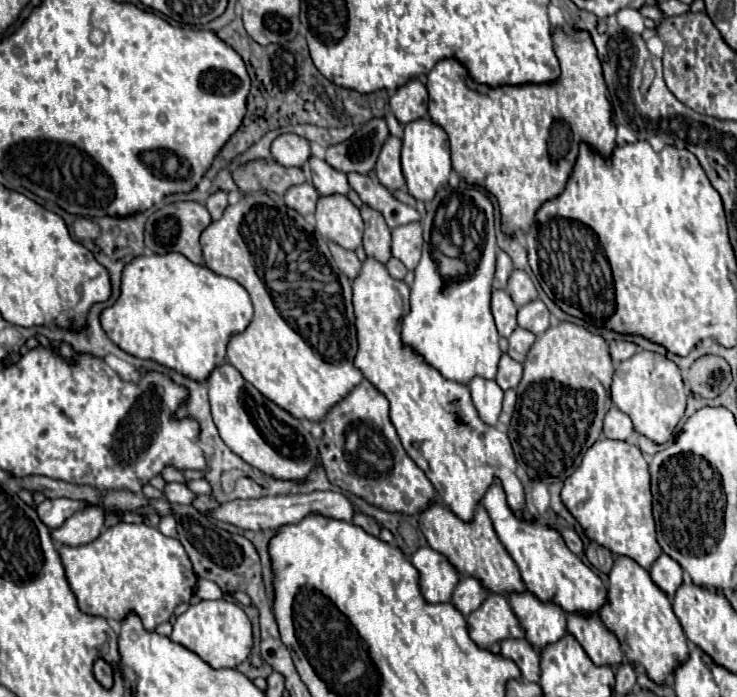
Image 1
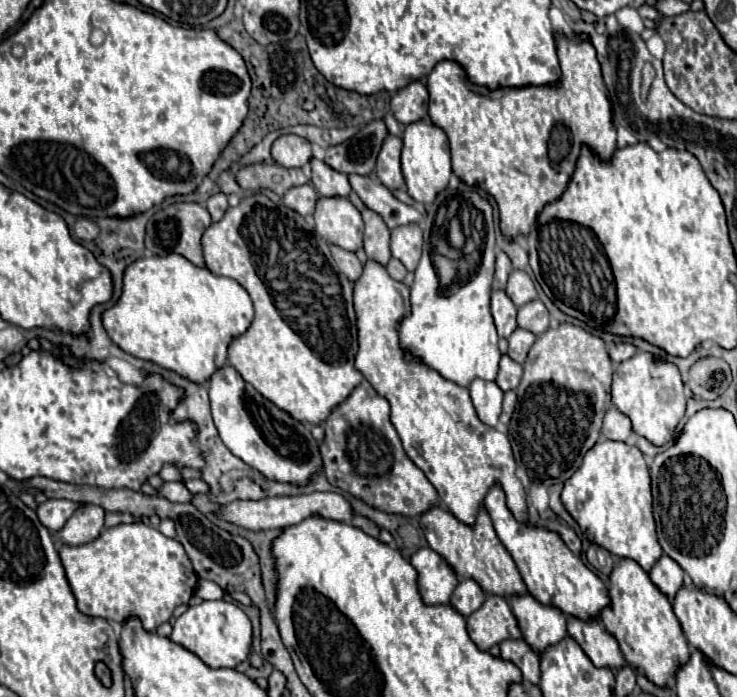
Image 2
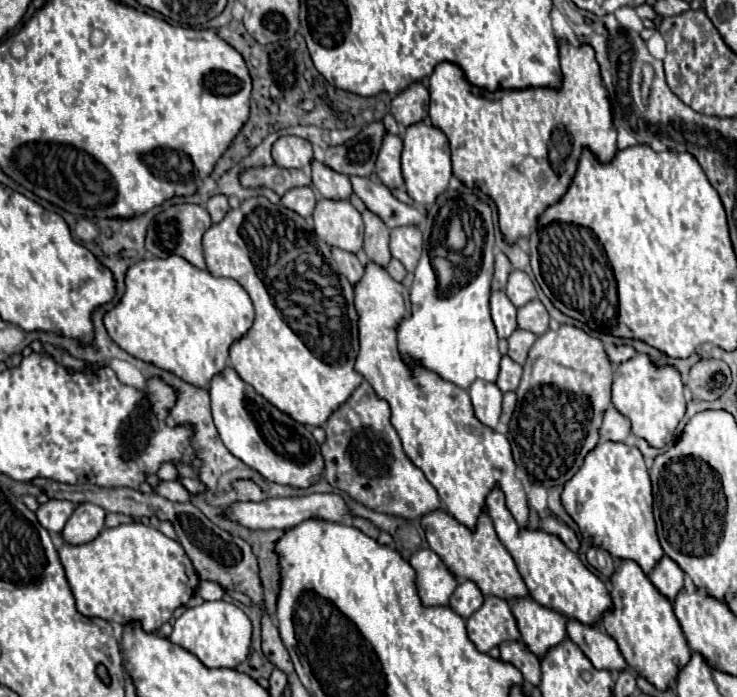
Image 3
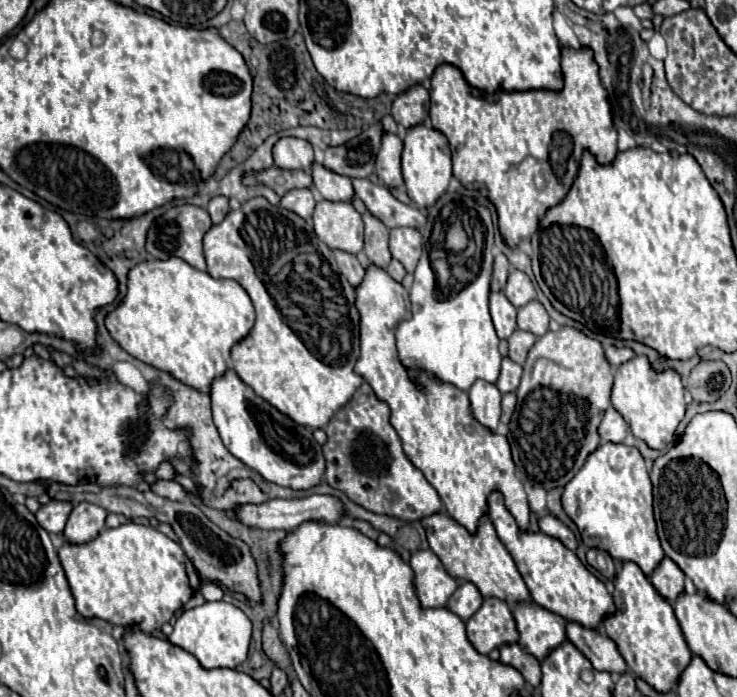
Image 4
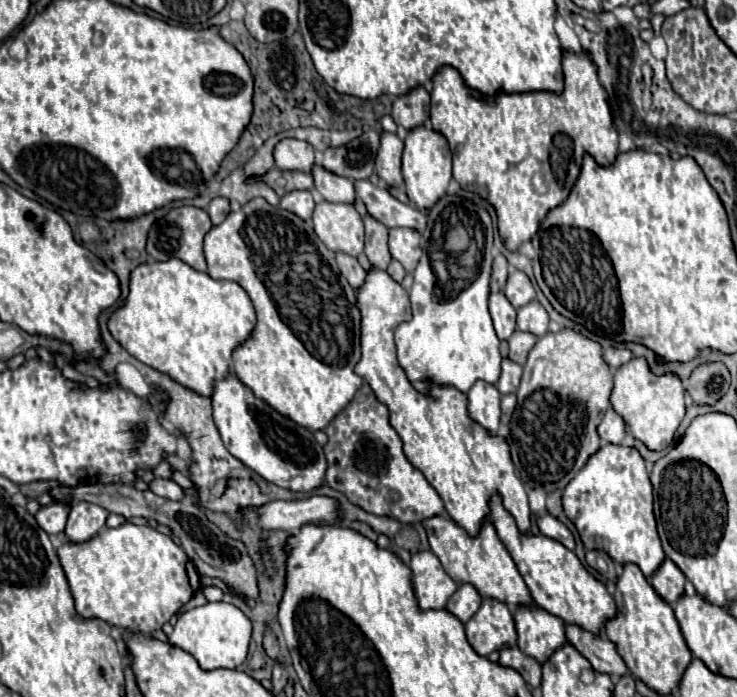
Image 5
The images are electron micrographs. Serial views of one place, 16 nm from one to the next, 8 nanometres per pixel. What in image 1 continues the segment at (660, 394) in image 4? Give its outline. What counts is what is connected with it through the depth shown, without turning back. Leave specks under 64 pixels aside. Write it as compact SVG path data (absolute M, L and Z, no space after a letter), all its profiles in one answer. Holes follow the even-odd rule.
M640 350L636 352L636 356L616 364L612 400L622 412L632 418L638 434L644 434L650 440L662 444L672 438L672 432L686 410L686 390L680 368L664 354Z

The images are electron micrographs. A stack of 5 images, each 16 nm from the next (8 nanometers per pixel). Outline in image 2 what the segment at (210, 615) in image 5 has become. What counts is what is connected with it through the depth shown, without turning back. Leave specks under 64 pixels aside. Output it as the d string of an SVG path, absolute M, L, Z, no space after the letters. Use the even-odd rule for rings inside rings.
M204 600L196 606L190 606L182 616L176 618L170 640L194 652L210 668L236 668L250 654L252 624L236 604L226 600Z

